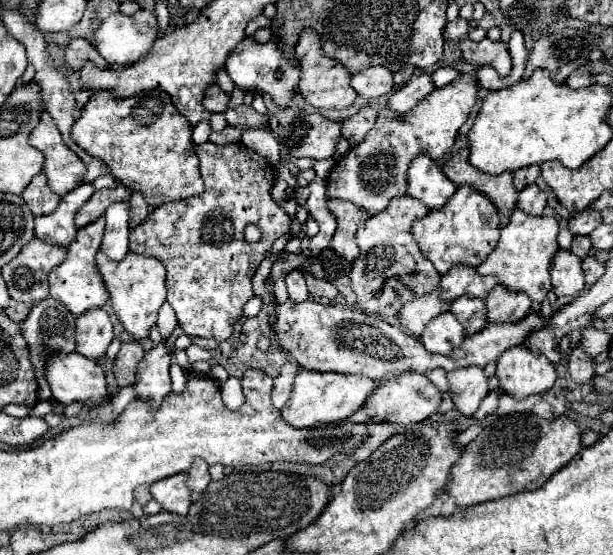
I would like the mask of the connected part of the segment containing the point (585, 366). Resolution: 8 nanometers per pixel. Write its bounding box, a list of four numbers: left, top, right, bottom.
[569,346,595,384]

